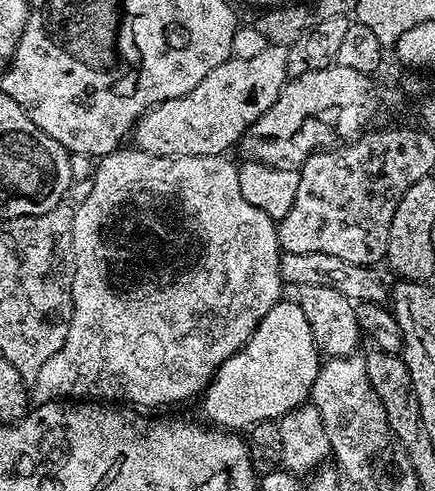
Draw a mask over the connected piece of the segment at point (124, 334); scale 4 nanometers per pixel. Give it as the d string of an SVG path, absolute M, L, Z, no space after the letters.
M120 149L102 156L98 160L99 163L95 167L95 176L91 179L91 188L87 191L87 196L76 206L73 211L73 253L75 254L75 271L71 274L71 322L69 323L69 337L65 337L65 345L61 349L57 349L57 353L53 353L53 357L49 357L49 361L45 361L45 365L41 365L41 373L37 373L37 377L30 380L29 383L29 399L32 404L54 403L56 401L118 401L123 405L134 405L139 407L163 407L166 403L179 403L182 399L187 399L190 395L202 392L210 383L211 378L215 376L215 370L225 361L229 361L229 357L233 357L233 353L237 353L249 341L249 337L257 329L257 325L261 321L261 317L265 317L265 313L269 313L269 309L273 309L273 305L278 303L284 294L285 284L281 273L279 272L279 257L281 250L279 248L278 231L276 220L270 219L265 213L261 213L261 209L254 208L249 205L249 201L245 201L245 197L241 197L241 181L239 180L239 167L231 164L227 160L226 154L222 155L150 155L138 149Z

